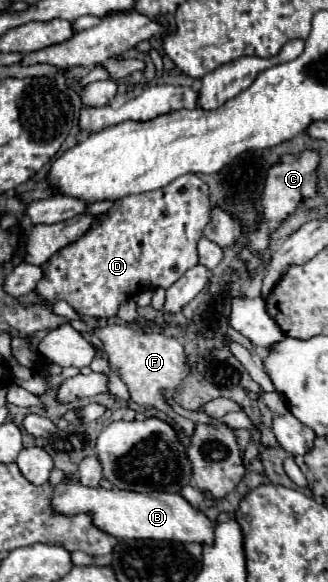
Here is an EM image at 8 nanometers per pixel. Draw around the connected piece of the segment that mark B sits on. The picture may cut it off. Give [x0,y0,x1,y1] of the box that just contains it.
[50,469,214,545]

